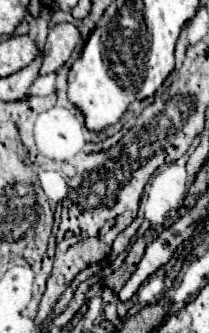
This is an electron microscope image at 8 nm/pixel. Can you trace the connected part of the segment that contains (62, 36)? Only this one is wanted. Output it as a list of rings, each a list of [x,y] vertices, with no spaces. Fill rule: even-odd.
[[[57,24],[49,30],[45,48],[43,48],[43,64],[39,74],[51,74],[57,72],[71,56],[75,44],[79,42],[79,30],[73,24]]]

